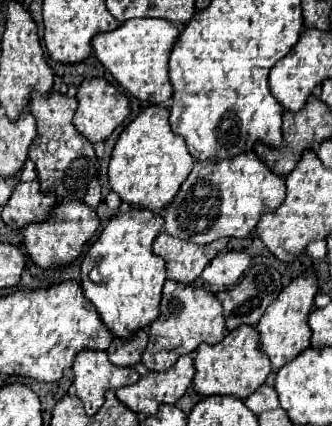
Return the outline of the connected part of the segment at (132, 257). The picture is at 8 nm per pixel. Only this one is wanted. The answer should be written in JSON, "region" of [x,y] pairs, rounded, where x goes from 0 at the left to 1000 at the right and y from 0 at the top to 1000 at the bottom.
{"region":[[[386,486],[386,495],[355,495],[337,514],[325,514],[325,523],[301,542],[295,561],[283,570],[271,570],[271,580],[253,599],[253,613],[241,627],[247,631],[241,664],[247,664],[253,692],[289,716],[313,763],[367,796],[380,796],[398,777],[452,763],[482,739],[476,711],[488,697],[488,669],[500,660],[500,631],[494,631],[494,608],[458,594],[458,566],[482,547],[488,523],[494,523],[494,514],[470,500],[452,500],[446,491]]]}

